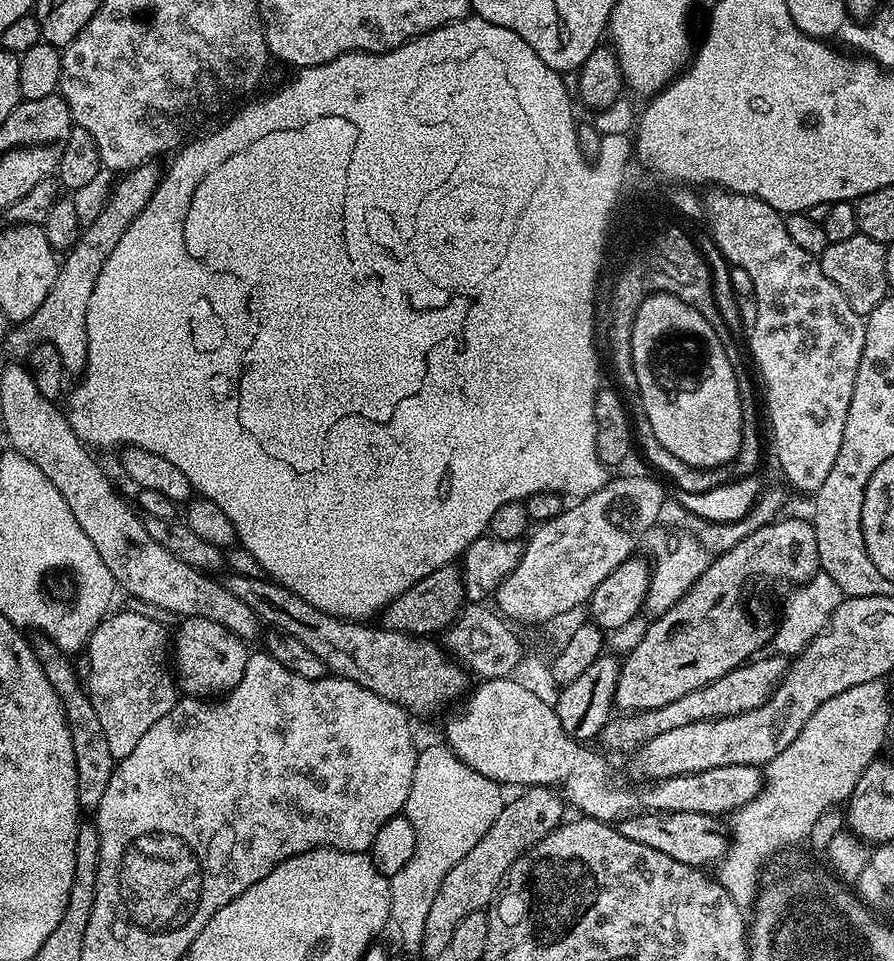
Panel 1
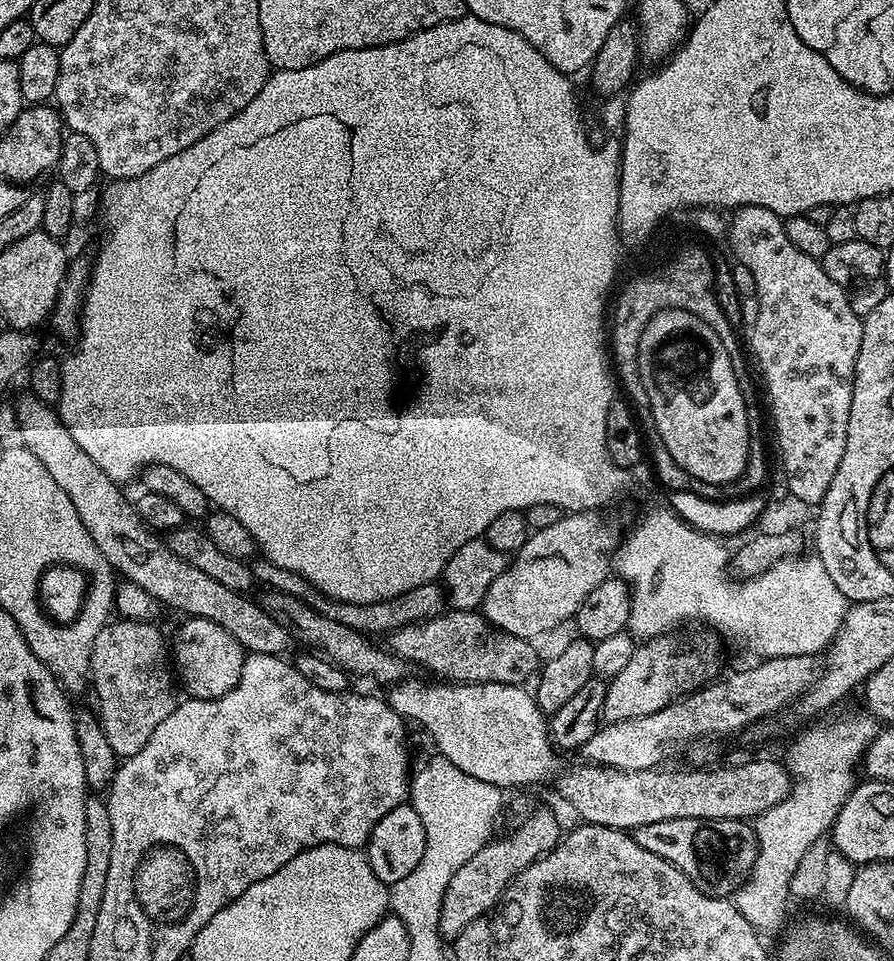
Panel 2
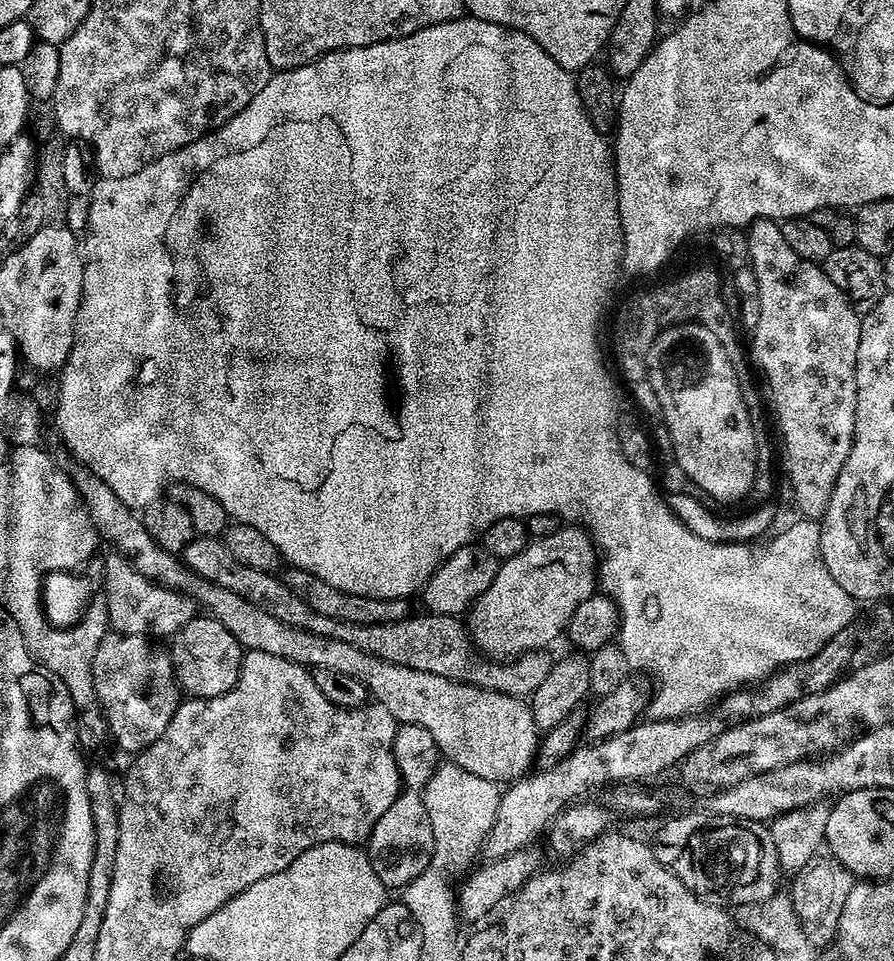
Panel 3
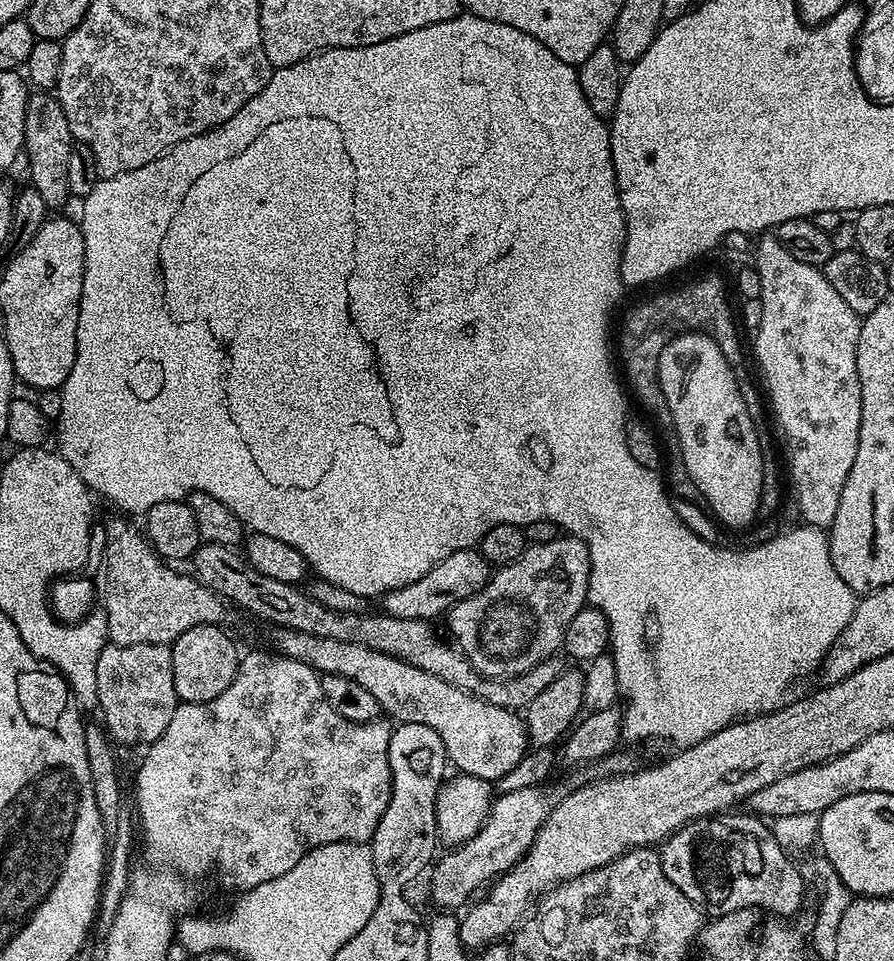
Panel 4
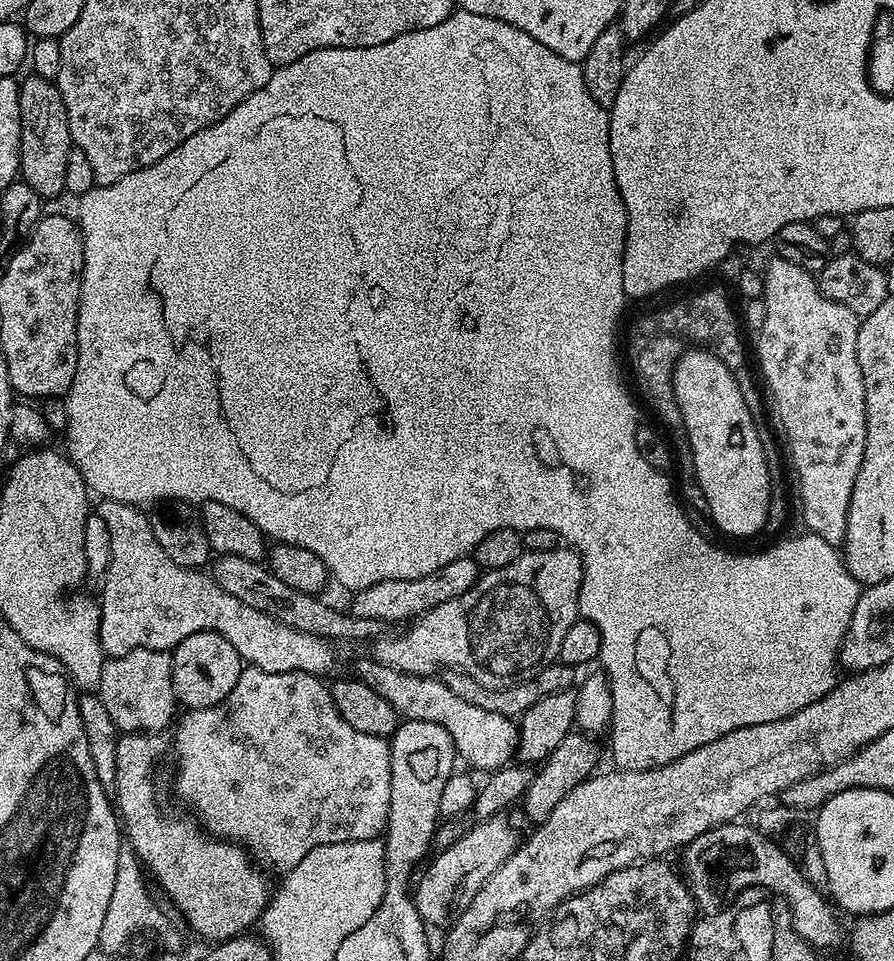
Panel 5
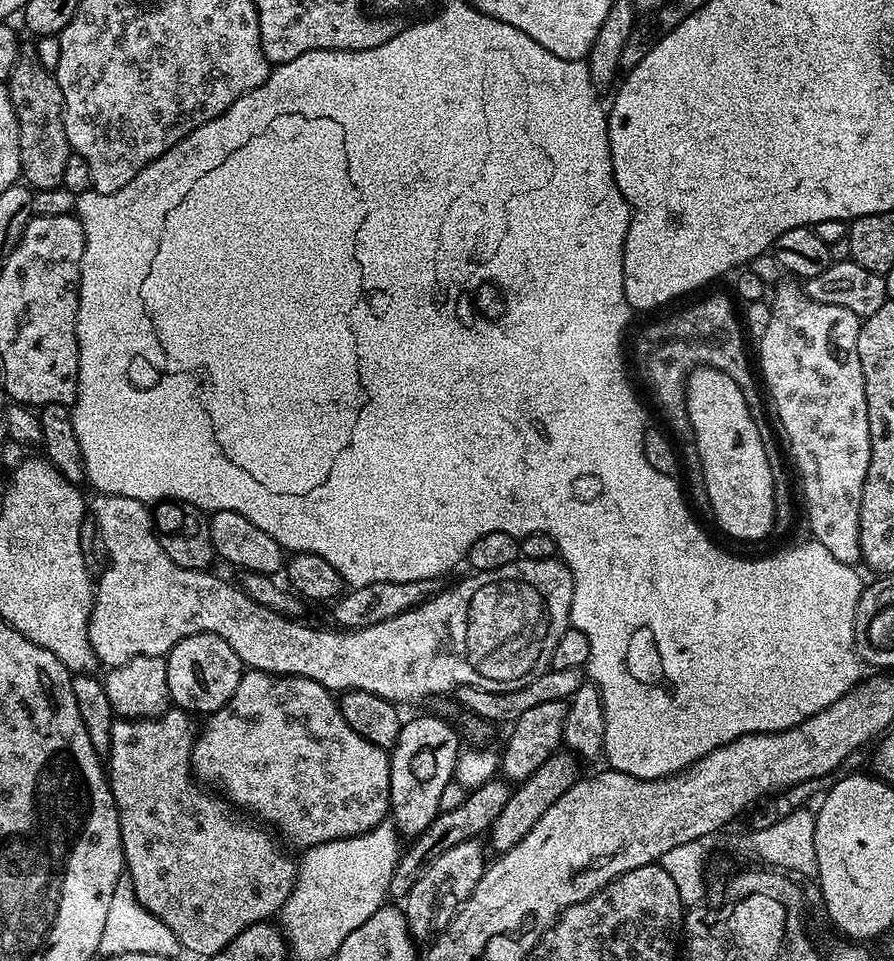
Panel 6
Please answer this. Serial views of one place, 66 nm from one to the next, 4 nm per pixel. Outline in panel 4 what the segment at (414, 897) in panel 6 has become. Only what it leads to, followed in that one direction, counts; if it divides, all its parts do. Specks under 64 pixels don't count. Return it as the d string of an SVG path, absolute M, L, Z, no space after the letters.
M548 786L512 790L497 795L478 834L474 834L474 838L470 838L455 850L445 851L448 853L435 861L431 869L432 900L440 907L437 909L456 910L452 908L460 907L463 909L469 903L468 895L471 892L478 891L480 887L483 889L489 882L510 871L528 853L538 830L544 825L557 803L558 796L555 796Z

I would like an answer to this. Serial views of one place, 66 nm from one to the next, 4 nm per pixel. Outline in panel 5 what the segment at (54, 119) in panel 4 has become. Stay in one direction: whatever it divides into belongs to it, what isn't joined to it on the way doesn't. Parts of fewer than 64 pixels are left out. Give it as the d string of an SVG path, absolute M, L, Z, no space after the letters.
M35 74L20 80L18 94L20 111L20 176L45 201L55 196L63 197L66 186L66 158L73 148L70 122L66 118L66 106L60 89L53 81Z

